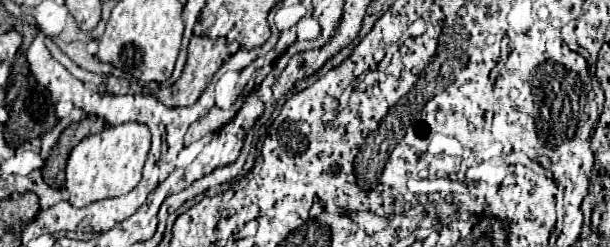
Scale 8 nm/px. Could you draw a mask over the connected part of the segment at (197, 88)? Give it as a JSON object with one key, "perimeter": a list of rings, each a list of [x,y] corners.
{"perimeter":[[[192,37],[182,77],[166,89],[156,91],[156,99],[166,107],[190,107],[198,101],[216,71],[226,59],[226,41]]]}

